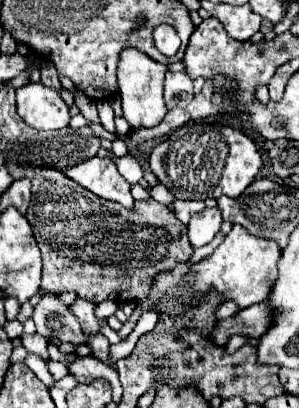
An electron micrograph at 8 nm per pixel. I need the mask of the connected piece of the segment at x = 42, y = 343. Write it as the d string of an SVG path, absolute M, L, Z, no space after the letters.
M22 333L20 339L22 339L22 345L24 345L28 352L37 353L46 362L49 360L47 339L37 333L33 335Z

